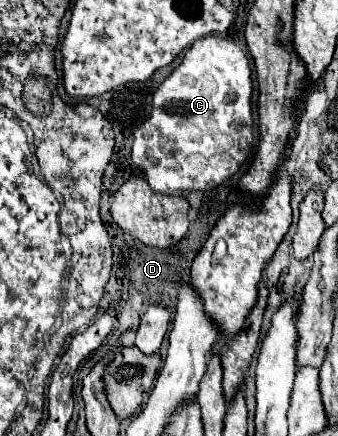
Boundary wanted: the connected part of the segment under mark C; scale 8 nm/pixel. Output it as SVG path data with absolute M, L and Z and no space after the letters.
M202 37L184 53L182 63L158 87L152 101L150 119L134 133L132 161L142 171L150 187L166 195L182 195L184 191L208 191L232 177L240 165L252 155L252 73L244 51L230 37Z

